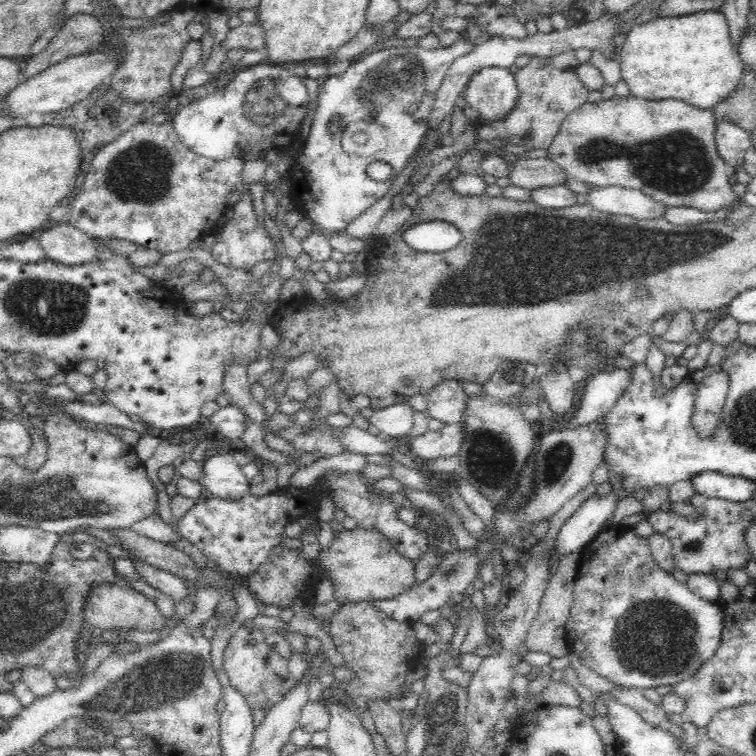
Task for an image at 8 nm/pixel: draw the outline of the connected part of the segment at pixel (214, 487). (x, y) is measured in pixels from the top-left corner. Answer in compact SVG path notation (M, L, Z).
M222 449L217 454L200 462L202 478L200 483L214 497L228 500L240 500L248 494L248 480L244 477L241 467L232 459L231 450Z

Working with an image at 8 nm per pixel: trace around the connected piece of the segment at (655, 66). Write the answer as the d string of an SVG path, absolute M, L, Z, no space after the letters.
M720 10L658 17L634 25L618 48L618 61L632 96L646 100L678 99L700 109L712 109L736 90L745 71L731 41L725 14Z

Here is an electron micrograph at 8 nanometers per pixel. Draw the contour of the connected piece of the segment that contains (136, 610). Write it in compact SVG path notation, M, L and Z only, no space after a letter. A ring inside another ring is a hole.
M104 582L104 584L96 584L94 588L88 590L86 600L84 600L83 621L95 627L100 632L108 631L162 631L165 618L160 612L154 601L142 595L139 591L127 587L125 584L117 584L116 582Z

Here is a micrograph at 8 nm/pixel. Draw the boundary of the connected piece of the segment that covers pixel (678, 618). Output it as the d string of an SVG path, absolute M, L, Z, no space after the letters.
M621 522L609 526L602 533L595 535L580 553L581 559L579 563L581 567L578 569L573 588L573 605L565 625L565 640L569 651L576 654L586 667L606 678L609 682L616 683L616 685L643 690L661 685L672 686L684 681L686 678L693 676L696 670L714 655L714 652L719 648L721 633L724 629L723 610L720 609L717 602L711 603L704 600L695 592L692 592L686 586L686 583L674 579L671 573L662 570L653 559L647 539L636 534L632 526L624 525Z

